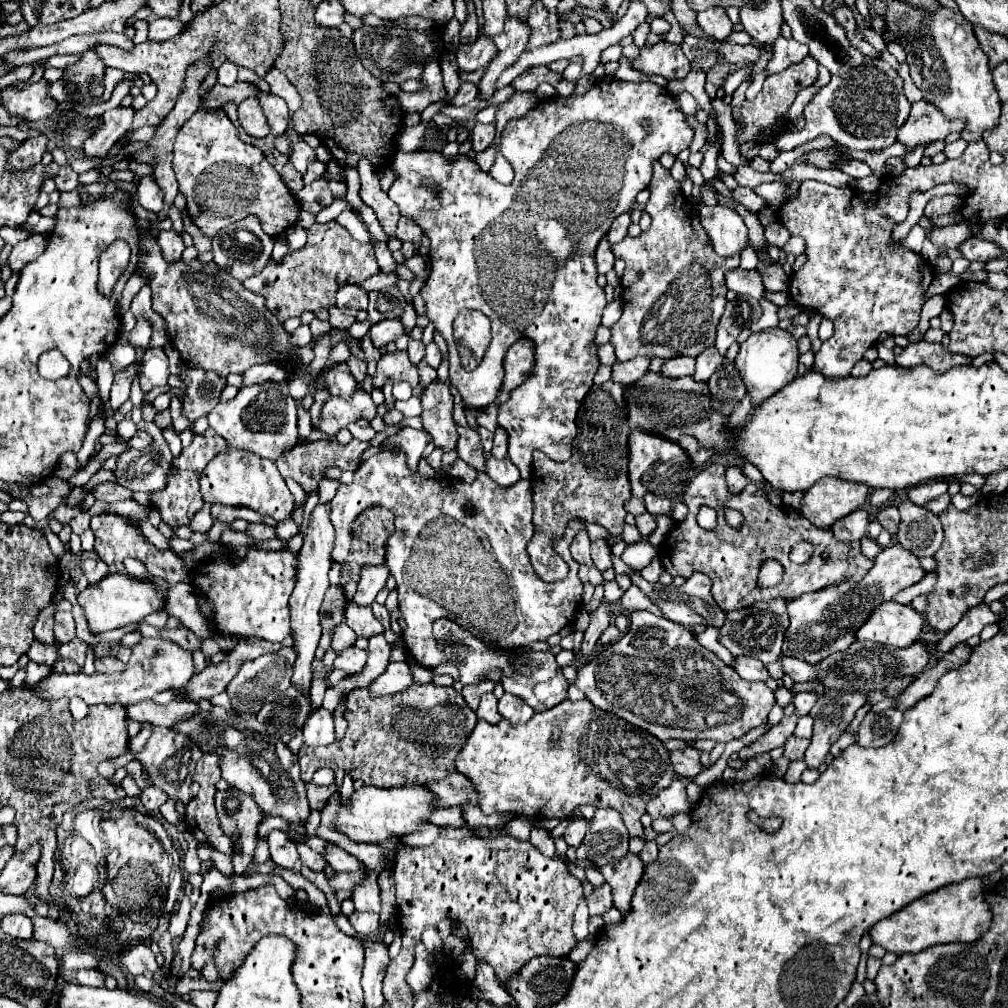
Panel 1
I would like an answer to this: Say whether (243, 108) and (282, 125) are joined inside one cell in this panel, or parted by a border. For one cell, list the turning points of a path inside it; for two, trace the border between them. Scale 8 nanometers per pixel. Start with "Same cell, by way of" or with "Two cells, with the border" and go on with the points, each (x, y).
Two cells, with the border (257, 97), (259, 101), (259, 106), (262, 108), (263, 114), (266, 116), (268, 125), (270, 126), (271, 134)

